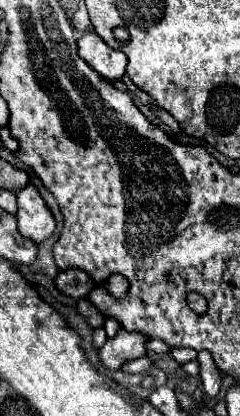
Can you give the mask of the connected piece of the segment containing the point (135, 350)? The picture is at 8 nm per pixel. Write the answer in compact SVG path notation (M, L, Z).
M119 329L119 335L109 339L99 349L99 359L105 369L119 369L123 361L137 359L145 355L145 337L141 333L129 333L125 329Z

